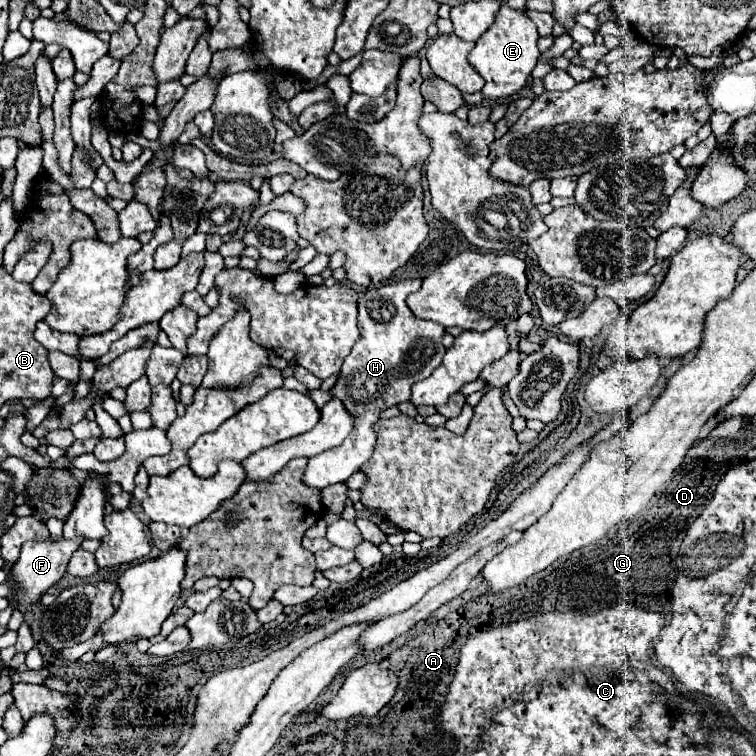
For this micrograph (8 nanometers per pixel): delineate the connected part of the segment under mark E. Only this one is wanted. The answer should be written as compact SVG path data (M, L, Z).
M501 4L499 12L495 14L495 22L491 28L477 40L475 48L469 54L469 64L485 78L483 94L487 100L497 100L497 98L507 98L517 94L527 78L531 76L531 70L535 68L539 60L539 48L537 48L537 28L535 24L527 18L525 12L511 10L507 4Z

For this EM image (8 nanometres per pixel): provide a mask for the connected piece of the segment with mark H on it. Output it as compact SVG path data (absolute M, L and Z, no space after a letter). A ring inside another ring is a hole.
M413 278L371 288L359 296L361 340L345 358L339 380L331 390L331 394L347 404L345 408L355 416L355 428L341 446L309 458L303 474L303 484L323 490L331 484L345 482L351 474L355 474L371 458L375 446L373 422L379 420L379 412L389 406L397 406L399 402L411 400L411 386L419 380L429 378L431 372L441 364L445 354L445 348L441 344L445 328L441 324L415 318L405 304L407 294L419 288L421 280Z

